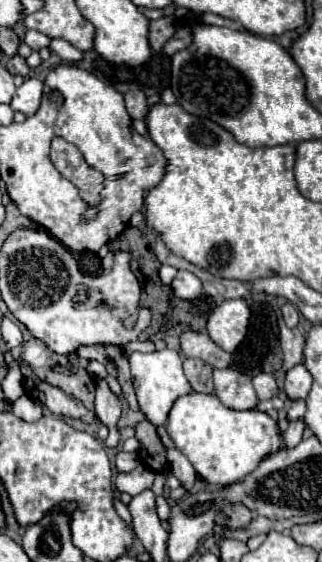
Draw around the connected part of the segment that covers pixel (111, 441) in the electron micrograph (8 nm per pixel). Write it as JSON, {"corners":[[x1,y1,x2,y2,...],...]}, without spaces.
{"corners":[[98,379,98,389,96,389,96,415,98,419,108,427,108,437,106,437,106,447,116,447,120,443,120,433,118,433,118,421,122,415,122,401,110,391,106,379]]}

